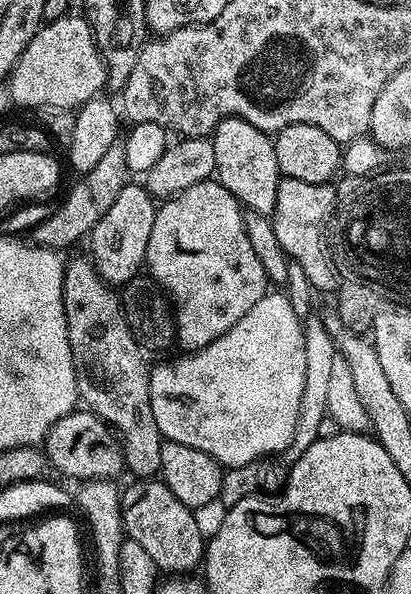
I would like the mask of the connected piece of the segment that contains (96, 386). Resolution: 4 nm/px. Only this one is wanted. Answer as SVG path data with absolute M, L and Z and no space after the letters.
M88 257L69 258L63 276L63 312L67 316L67 340L71 344L71 360L75 364L77 396L84 409L92 410L106 426L112 428L125 453L125 467L137 480L149 480L161 473L162 437L159 424L155 424L155 412L151 412L151 392L146 351L131 336L127 320L123 316L118 291L104 282Z

